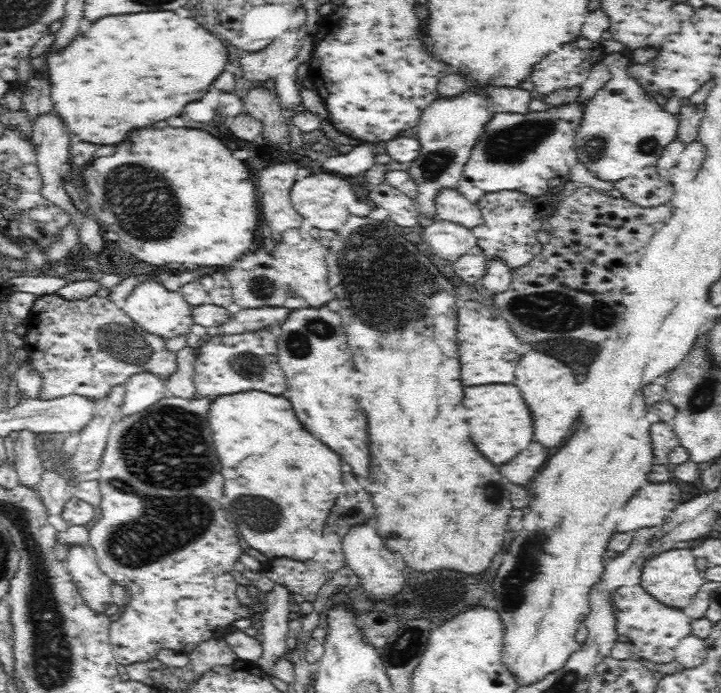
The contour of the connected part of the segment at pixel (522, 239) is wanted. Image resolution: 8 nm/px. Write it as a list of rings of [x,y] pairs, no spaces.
[[[499,190],[486,193],[478,202],[477,207],[481,212],[483,223],[476,228],[469,229],[475,237],[475,249],[481,252],[486,261],[495,260],[501,262],[511,271],[522,268],[528,264],[539,252],[542,252],[543,244],[538,241],[538,232],[542,230],[542,211],[532,201],[530,196],[524,196],[518,191]]]

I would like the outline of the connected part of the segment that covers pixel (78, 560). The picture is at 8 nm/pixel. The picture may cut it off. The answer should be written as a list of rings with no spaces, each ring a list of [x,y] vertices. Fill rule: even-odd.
[[[72,547],[65,553],[64,568],[76,593],[96,612],[104,612],[112,603],[113,582],[98,567],[94,551]]]

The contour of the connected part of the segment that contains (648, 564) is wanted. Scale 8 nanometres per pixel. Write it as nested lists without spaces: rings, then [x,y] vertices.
[[[680,546],[651,556],[641,564],[638,586],[664,606],[674,609],[685,607],[690,604],[692,595],[705,583],[702,574],[695,567],[695,553],[695,550]]]

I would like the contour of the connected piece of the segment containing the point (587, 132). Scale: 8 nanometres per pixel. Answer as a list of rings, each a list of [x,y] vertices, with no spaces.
[[[622,53],[603,56],[602,63],[612,73],[612,79],[588,100],[576,129],[577,160],[586,166],[590,176],[613,184],[635,175],[642,167],[654,165],[660,149],[675,138],[676,130],[674,115],[646,99],[637,82],[626,77],[624,64],[628,61]]]

